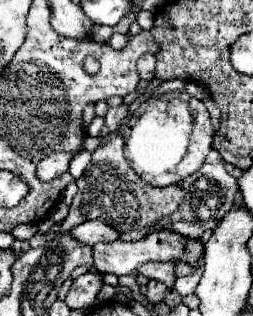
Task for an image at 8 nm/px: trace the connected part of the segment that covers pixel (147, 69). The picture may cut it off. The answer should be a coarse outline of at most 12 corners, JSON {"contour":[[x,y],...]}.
{"contour":[[143,54],[137,62],[141,80],[155,78],[155,56]]}

